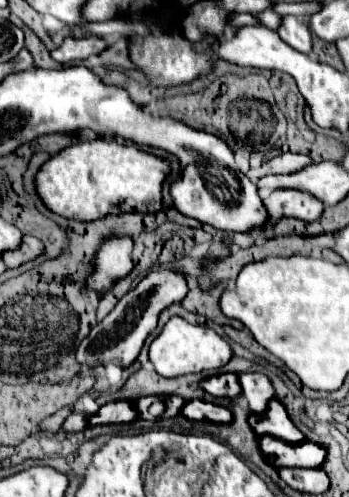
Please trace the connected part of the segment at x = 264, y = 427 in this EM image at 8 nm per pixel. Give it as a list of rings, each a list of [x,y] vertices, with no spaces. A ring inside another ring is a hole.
[[[272,399],[266,413],[260,415],[250,415],[248,417],[248,425],[252,427],[252,431],[256,435],[262,433],[270,433],[272,437],[282,437],[284,441],[296,443],[296,441],[304,441],[304,435],[296,429],[296,425],[290,421],[286,409],[282,407],[282,403],[278,399]]]

